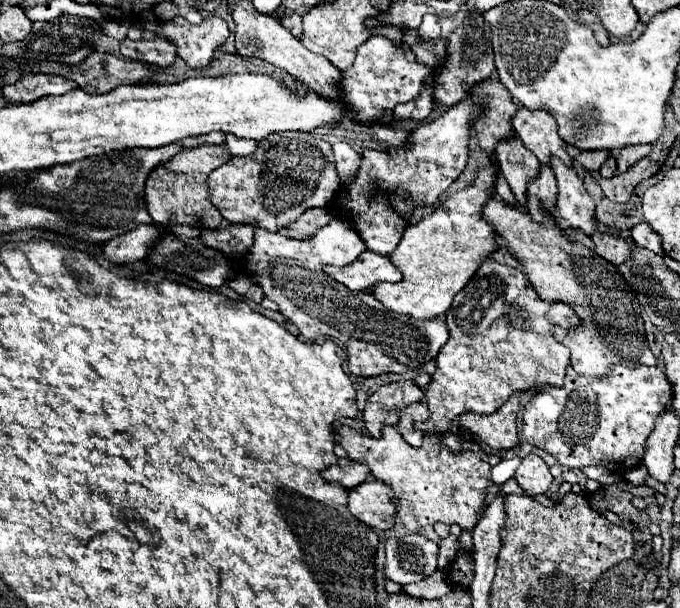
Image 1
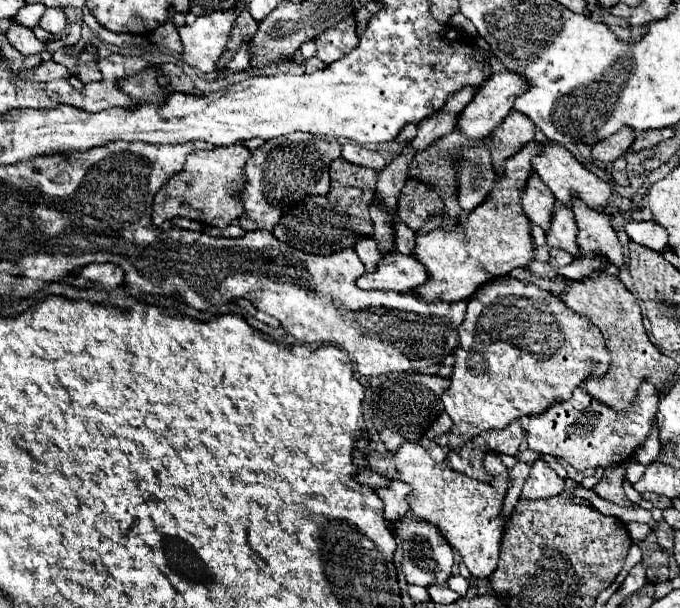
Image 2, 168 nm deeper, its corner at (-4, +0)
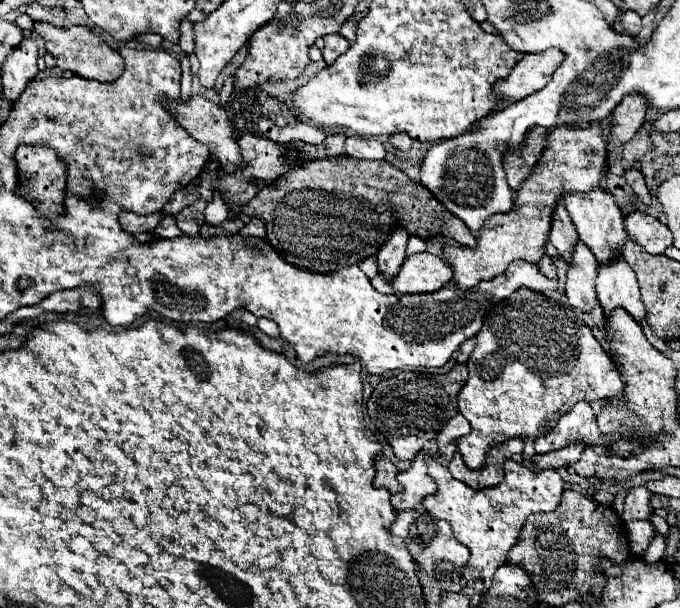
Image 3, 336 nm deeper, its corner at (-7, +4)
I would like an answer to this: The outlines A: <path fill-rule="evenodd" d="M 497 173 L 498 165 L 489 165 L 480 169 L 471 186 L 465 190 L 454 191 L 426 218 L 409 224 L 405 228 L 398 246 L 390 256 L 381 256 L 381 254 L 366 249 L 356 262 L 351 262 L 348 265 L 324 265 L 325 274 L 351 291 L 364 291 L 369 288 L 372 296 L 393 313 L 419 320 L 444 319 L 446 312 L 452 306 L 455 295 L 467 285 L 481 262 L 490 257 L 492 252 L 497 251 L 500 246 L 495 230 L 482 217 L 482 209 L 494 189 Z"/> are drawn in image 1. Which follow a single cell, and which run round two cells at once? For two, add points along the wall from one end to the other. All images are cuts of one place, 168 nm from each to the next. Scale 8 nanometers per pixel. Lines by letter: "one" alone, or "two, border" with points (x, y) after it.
A: two, border (388, 256), (390, 261), (400, 271), (401, 278), (397, 281), (378, 282), (370, 289)

